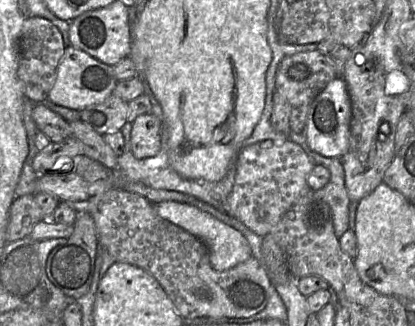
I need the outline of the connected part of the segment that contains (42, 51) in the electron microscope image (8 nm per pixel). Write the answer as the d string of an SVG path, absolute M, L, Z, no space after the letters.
M29 16L24 21L18 41L17 76L21 81L24 96L32 102L48 99L65 48L60 30L51 21L37 16Z

